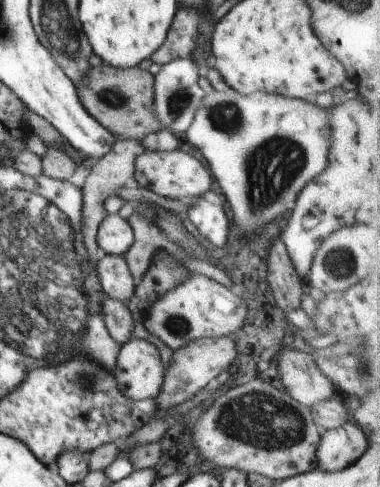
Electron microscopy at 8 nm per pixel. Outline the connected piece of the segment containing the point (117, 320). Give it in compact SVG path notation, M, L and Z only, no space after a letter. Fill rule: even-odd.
M108 297L104 300L101 314L110 335L119 343L132 339L134 320L126 303Z

